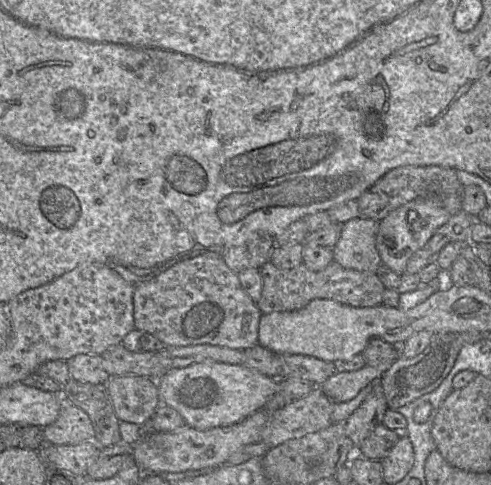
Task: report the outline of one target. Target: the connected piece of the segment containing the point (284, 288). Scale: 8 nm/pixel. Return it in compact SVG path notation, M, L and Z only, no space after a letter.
M270 261L260 268L262 291L256 302L262 314L296 311L313 299L330 299L353 307L372 307L382 304L384 285L376 273L346 269L332 261L320 271L311 271L304 264L292 269L279 269Z

